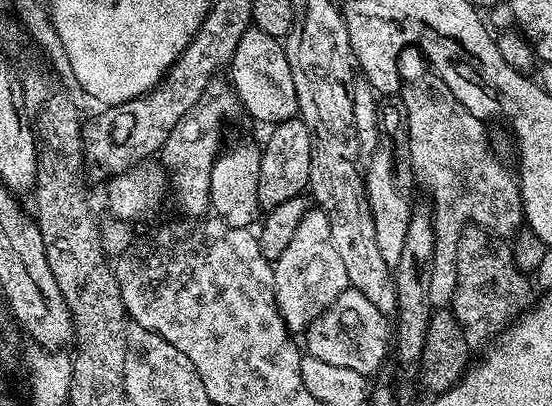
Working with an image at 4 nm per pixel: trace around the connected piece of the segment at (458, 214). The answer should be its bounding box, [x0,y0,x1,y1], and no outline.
[401,67,525,308]

